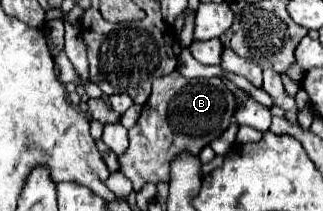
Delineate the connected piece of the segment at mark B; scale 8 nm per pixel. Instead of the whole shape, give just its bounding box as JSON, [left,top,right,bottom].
[119,70,235,192]

